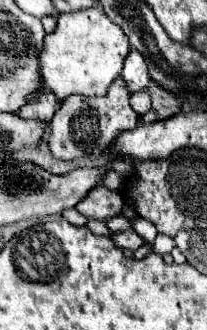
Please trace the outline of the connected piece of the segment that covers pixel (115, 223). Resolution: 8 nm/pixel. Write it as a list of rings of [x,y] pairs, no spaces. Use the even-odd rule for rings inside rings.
[[[116,216],[116,218],[110,218],[110,220],[106,220],[106,224],[108,224],[108,228],[112,228],[112,232],[126,232],[126,230],[130,230],[132,228],[132,224],[130,224],[130,220],[126,218],[126,216]]]

